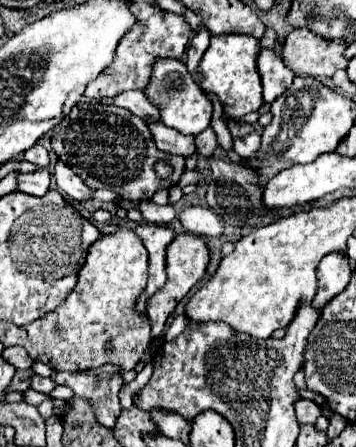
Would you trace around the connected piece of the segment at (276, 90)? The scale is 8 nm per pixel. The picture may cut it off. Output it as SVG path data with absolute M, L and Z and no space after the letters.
M262 47L258 55L258 69L264 85L264 101L274 103L274 99L280 97L292 85L294 71L284 65L276 51L270 51L266 47Z

